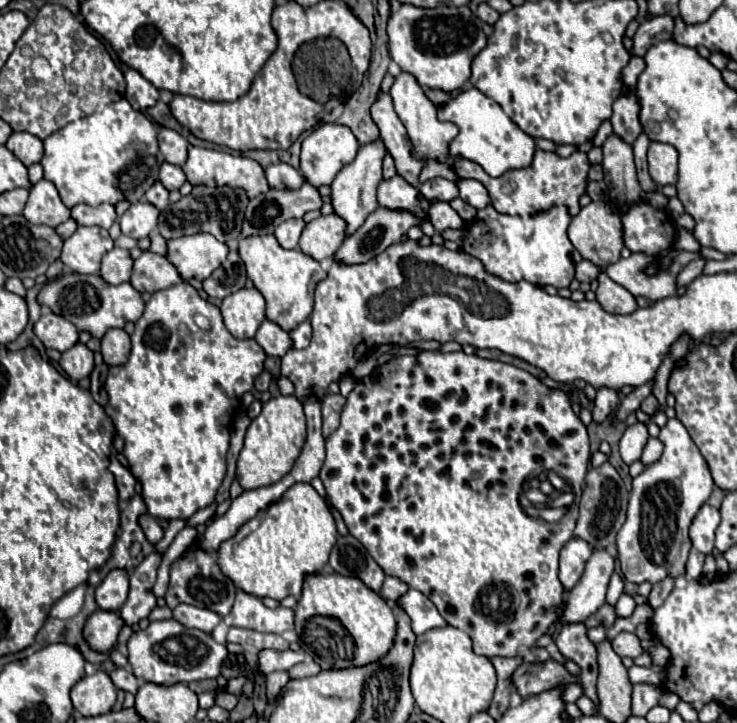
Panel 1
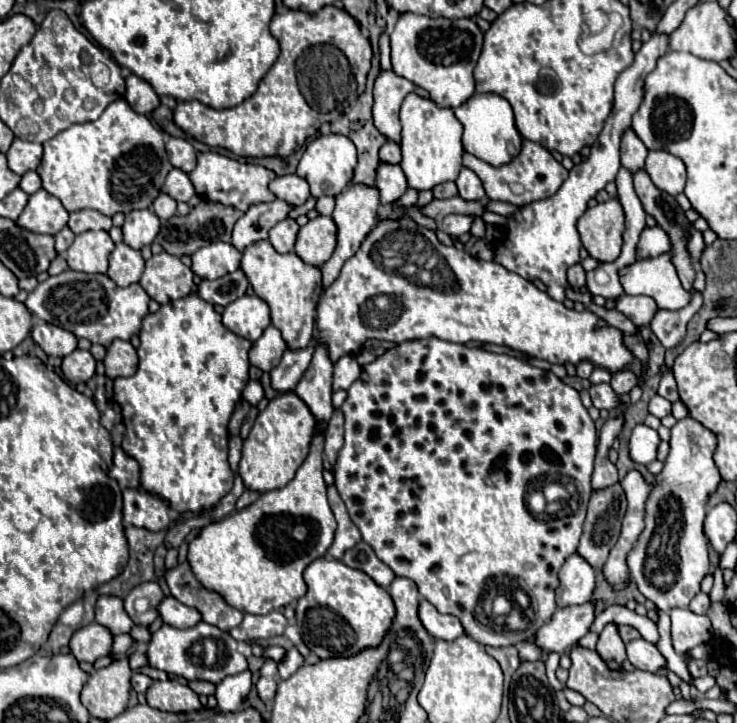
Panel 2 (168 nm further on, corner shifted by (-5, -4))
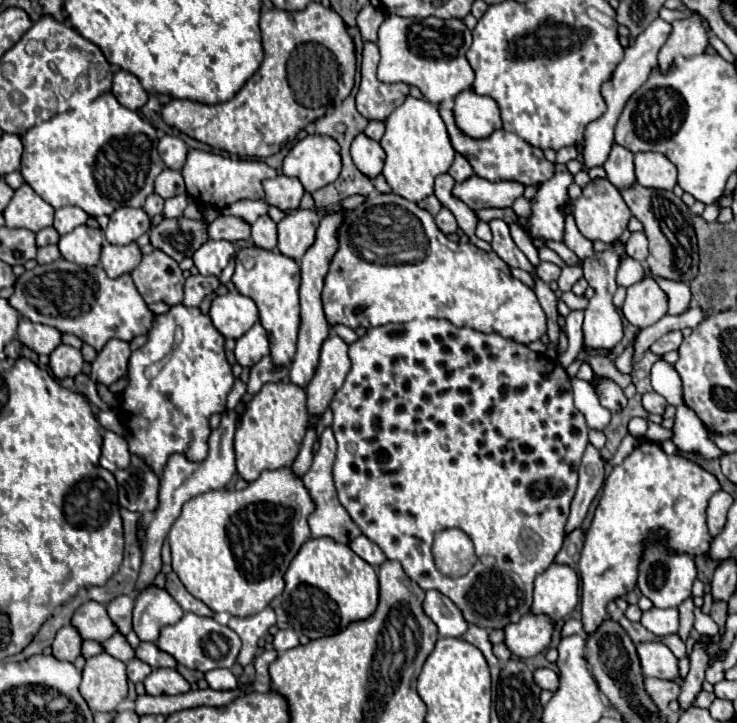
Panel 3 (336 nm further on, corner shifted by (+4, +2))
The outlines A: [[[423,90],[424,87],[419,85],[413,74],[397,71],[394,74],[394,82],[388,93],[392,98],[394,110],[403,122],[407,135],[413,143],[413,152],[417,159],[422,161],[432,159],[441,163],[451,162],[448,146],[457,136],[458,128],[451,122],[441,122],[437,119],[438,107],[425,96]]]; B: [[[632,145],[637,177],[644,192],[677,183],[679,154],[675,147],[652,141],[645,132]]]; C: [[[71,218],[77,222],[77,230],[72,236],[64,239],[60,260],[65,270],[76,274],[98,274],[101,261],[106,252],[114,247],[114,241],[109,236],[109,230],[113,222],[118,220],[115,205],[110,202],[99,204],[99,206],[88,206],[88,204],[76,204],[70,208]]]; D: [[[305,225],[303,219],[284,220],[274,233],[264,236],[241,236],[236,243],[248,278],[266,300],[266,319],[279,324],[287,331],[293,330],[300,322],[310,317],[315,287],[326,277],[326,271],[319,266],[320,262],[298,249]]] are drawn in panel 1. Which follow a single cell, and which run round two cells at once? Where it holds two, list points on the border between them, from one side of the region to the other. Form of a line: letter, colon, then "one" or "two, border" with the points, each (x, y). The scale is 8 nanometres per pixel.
A: one
B: two, border (651, 140), (646, 151), (647, 168), (650, 178), (657, 187)
C: two, border (78, 226), (98, 225), (106, 230)
D: two, border (274, 233), (276, 240), (281, 246), (297, 249)

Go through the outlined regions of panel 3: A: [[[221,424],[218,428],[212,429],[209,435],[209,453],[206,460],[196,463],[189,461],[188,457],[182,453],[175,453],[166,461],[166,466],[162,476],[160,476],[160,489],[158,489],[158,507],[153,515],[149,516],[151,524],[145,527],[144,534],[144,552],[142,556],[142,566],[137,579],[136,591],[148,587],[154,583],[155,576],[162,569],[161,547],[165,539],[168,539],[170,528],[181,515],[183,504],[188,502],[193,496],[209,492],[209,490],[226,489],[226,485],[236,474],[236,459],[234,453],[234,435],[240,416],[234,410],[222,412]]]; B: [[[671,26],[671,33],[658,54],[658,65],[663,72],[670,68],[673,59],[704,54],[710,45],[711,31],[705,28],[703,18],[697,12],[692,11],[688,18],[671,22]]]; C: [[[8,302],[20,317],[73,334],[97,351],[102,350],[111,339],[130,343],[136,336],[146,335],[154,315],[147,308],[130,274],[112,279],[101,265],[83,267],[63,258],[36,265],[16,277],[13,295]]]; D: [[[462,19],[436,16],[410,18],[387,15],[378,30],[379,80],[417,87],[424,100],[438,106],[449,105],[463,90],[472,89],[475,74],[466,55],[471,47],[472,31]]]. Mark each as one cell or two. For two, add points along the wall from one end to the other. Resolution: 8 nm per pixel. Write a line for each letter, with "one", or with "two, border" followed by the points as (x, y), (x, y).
A: one
B: one
C: one
D: one

